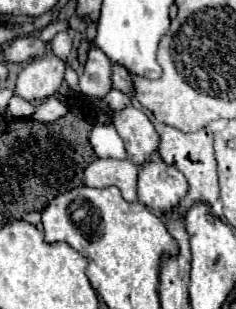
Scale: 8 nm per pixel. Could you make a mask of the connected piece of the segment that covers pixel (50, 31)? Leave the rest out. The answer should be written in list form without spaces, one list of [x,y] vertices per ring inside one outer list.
[[[54,22],[54,24],[50,24],[48,28],[44,28],[44,30],[40,30],[36,36],[40,38],[40,40],[44,40],[44,42],[48,42],[48,40],[52,40],[54,38],[54,34],[56,32],[60,32],[60,30],[66,30],[68,28],[68,22]]]

